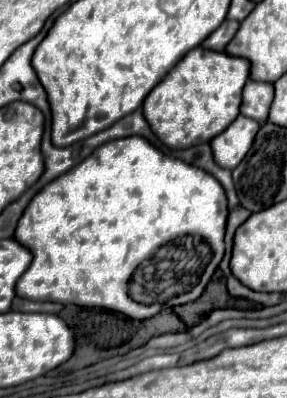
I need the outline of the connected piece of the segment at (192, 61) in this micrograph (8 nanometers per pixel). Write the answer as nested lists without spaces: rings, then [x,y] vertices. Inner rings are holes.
[[[198,46],[188,52],[176,64],[176,68],[172,68],[168,76],[146,96],[142,106],[144,116],[160,142],[170,150],[210,142],[240,114],[242,88],[248,76],[250,62],[246,58],[230,56],[226,52],[212,52]]]

